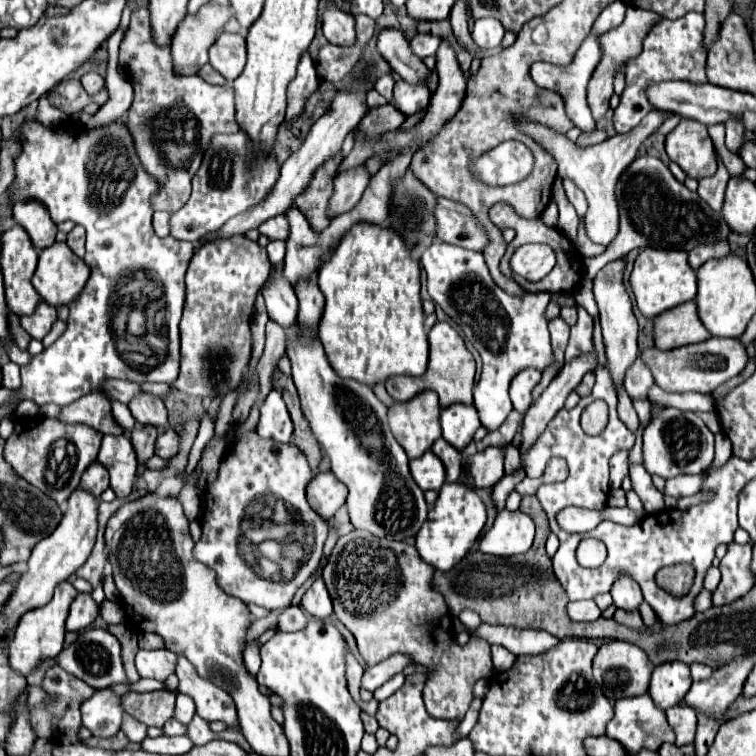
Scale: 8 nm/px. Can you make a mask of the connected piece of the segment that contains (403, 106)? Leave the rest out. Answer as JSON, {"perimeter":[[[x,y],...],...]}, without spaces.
{"perimeter":[[[398,79],[394,85],[394,107],[400,109],[404,115],[414,115],[420,109],[424,109],[430,101],[430,89],[426,83],[406,83],[404,79]]]}

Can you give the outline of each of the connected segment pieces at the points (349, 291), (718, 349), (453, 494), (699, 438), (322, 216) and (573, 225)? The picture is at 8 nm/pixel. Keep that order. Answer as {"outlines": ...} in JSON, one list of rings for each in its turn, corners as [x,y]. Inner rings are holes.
{"outlines":[[[[370,223],[354,225],[320,267],[318,283],[326,297],[318,335],[338,377],[374,387],[396,375],[424,375],[428,337],[420,301],[420,265],[412,261],[400,235]]],[[[710,337],[702,343],[684,345],[684,347],[672,349],[672,351],[660,351],[660,349],[652,347],[652,349],[642,351],[642,359],[650,367],[652,375],[656,377],[656,385],[662,387],[664,391],[712,393],[716,387],[720,387],[728,379],[736,377],[744,369],[748,355],[746,355],[746,347],[738,339]]],[[[446,483],[440,489],[434,507],[428,511],[428,519],[424,521],[416,535],[416,549],[420,553],[420,559],[440,571],[452,569],[452,565],[464,559],[464,555],[474,547],[484,525],[486,507],[476,495],[476,491],[462,483]]],[[[664,407],[644,429],[642,465],[650,475],[672,479],[686,473],[704,473],[714,459],[714,435],[692,411]]],[[[338,151],[324,165],[320,165],[312,175],[310,185],[294,199],[296,207],[304,213],[304,217],[308,219],[310,227],[316,233],[324,231],[330,225],[328,201],[334,193],[334,177],[338,173],[338,167],[340,167],[342,159],[344,159],[344,155]]],[[[556,179],[554,183],[554,199],[558,203],[558,209],[560,209],[560,219],[558,219],[558,229],[574,243],[576,241],[576,231],[578,231],[578,215],[572,207],[572,203],[568,203],[568,197],[566,193],[562,191],[562,181]]]]}

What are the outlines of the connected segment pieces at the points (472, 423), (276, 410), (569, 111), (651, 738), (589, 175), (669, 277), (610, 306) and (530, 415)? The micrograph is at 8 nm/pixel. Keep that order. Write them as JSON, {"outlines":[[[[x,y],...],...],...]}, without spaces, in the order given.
{"outlines":[[[[450,405],[442,411],[442,437],[458,451],[464,451],[476,429],[482,425],[474,405]]],[[[272,389],[260,407],[260,421],[258,421],[258,435],[266,439],[274,439],[278,443],[290,443],[294,425],[286,411],[282,395]]],[[[588,35],[588,39],[584,39],[582,47],[578,49],[578,53],[574,55],[574,61],[570,65],[564,65],[564,67],[550,65],[550,63],[534,63],[532,65],[532,79],[538,83],[538,87],[546,87],[550,91],[556,91],[564,101],[566,115],[570,117],[570,121],[586,133],[594,131],[594,127],[596,127],[590,107],[588,107],[588,101],[586,101],[586,85],[592,77],[596,61],[600,61],[600,43],[598,43],[598,37]]],[[[638,695],[638,697],[624,697],[618,699],[614,705],[614,717],[606,725],[606,737],[618,741],[628,755],[636,755],[640,749],[658,751],[662,743],[674,743],[674,731],[670,729],[666,715],[662,709],[654,705],[650,695]]],[[[652,109],[632,131],[624,133],[624,135],[614,135],[598,145],[588,145],[588,147],[578,147],[574,141],[570,141],[566,135],[534,121],[528,119],[524,115],[514,115],[516,127],[518,131],[526,133],[528,137],[532,137],[544,151],[548,151],[556,165],[558,165],[558,177],[560,179],[570,179],[574,181],[586,195],[588,199],[588,213],[584,217],[584,227],[586,227],[586,235],[592,243],[600,245],[610,245],[610,241],[616,237],[618,231],[618,203],[614,197],[614,189],[616,183],[620,179],[620,175],[624,173],[624,169],[628,167],[628,163],[632,163],[638,155],[638,147],[652,135],[658,131],[658,127],[666,121],[664,111],[660,113],[658,109]]],[[[642,249],[640,255],[636,257],[632,275],[630,275],[630,285],[638,303],[638,309],[644,317],[652,319],[660,315],[662,311],[668,311],[680,303],[692,301],[696,297],[696,273],[688,265],[688,253],[684,251],[660,251],[660,249]]],[[[616,259],[616,261],[608,263],[594,279],[594,295],[596,295],[598,309],[600,309],[600,325],[602,325],[604,345],[606,345],[608,371],[612,373],[612,379],[616,385],[620,385],[624,381],[624,371],[632,365],[632,359],[636,359],[636,355],[638,355],[638,345],[636,345],[638,321],[632,313],[632,303],[624,289],[624,281],[622,281],[624,267],[626,267],[626,261]]],[[[584,355],[578,357],[562,367],[558,377],[552,379],[548,389],[530,405],[526,411],[526,417],[522,421],[522,441],[520,441],[520,457],[532,447],[532,443],[540,437],[540,433],[546,429],[550,419],[558,413],[558,409],[564,407],[564,401],[570,391],[574,391],[576,383],[580,383],[582,375],[592,371],[596,367],[596,355]]]]}

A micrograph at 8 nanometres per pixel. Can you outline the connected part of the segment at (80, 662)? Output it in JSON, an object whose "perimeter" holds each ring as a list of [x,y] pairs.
{"perimeter":[[[88,629],[84,631],[76,643],[72,643],[70,647],[66,647],[60,655],[58,655],[58,665],[64,667],[68,673],[76,675],[78,679],[82,679],[84,683],[88,683],[94,689],[106,689],[114,683],[124,683],[128,685],[128,677],[122,665],[122,655],[120,655],[120,641],[108,633],[106,629]]]}

